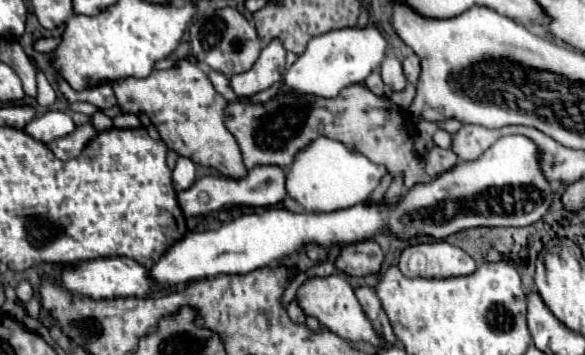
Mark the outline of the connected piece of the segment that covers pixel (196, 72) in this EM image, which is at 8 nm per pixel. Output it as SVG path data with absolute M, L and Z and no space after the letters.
M179 59L171 69L153 71L143 79L117 79L111 85L121 111L133 115L139 115L139 111L145 113L159 131L161 141L177 155L189 157L193 163L213 167L227 177L239 179L247 175L239 145L223 125L223 109L227 101L215 91L213 83L197 63Z

